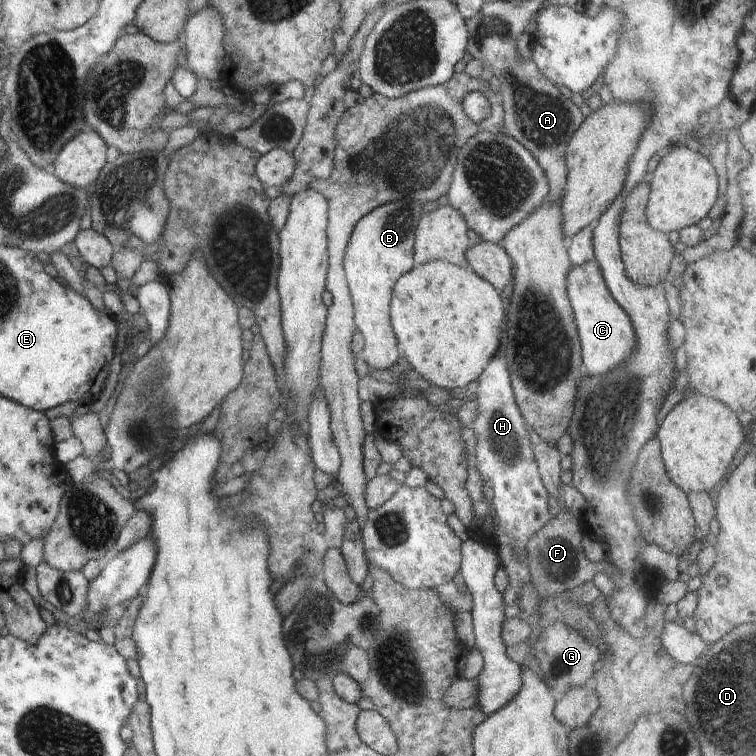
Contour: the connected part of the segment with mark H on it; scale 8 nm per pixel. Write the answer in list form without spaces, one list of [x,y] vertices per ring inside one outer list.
[[[502,354],[493,357],[477,378],[476,383],[478,388],[476,389],[475,400],[478,402],[478,414],[476,414],[471,427],[474,430],[474,436],[476,436],[476,446],[472,450],[473,455],[476,456],[475,467],[478,470],[486,498],[488,498],[500,525],[510,538],[508,543],[503,544],[502,566],[512,558],[522,563],[522,560],[526,558],[524,548],[526,548],[529,538],[536,534],[550,519],[547,503],[548,493],[540,476],[532,445],[528,440],[528,432],[524,428],[526,422],[520,413],[520,409],[518,409],[511,376],[508,374],[506,360]]]

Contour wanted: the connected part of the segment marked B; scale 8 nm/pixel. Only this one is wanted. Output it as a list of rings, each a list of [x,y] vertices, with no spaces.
[[[408,200],[378,206],[358,221],[346,247],[344,272],[353,300],[354,324],[364,338],[362,358],[372,370],[395,369],[399,360],[390,314],[392,288],[415,264],[415,232],[423,213],[422,206]]]

